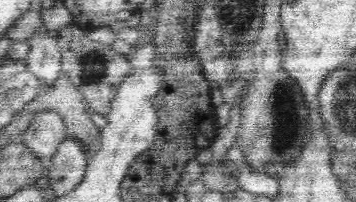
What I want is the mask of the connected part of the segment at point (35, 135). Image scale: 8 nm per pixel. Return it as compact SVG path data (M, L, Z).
M40 110L21 133L23 144L37 157L49 160L67 139L65 123L57 111Z

